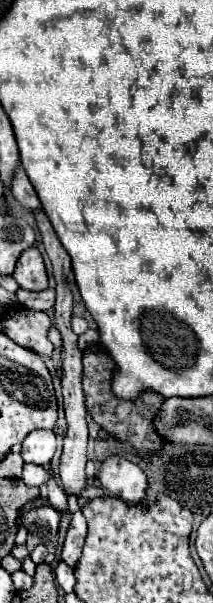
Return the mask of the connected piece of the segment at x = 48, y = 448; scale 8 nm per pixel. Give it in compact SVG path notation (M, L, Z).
M37 430L37 432L31 432L23 440L21 456L27 464L45 466L45 464L51 462L53 454L55 454L55 434L53 434L53 430Z

